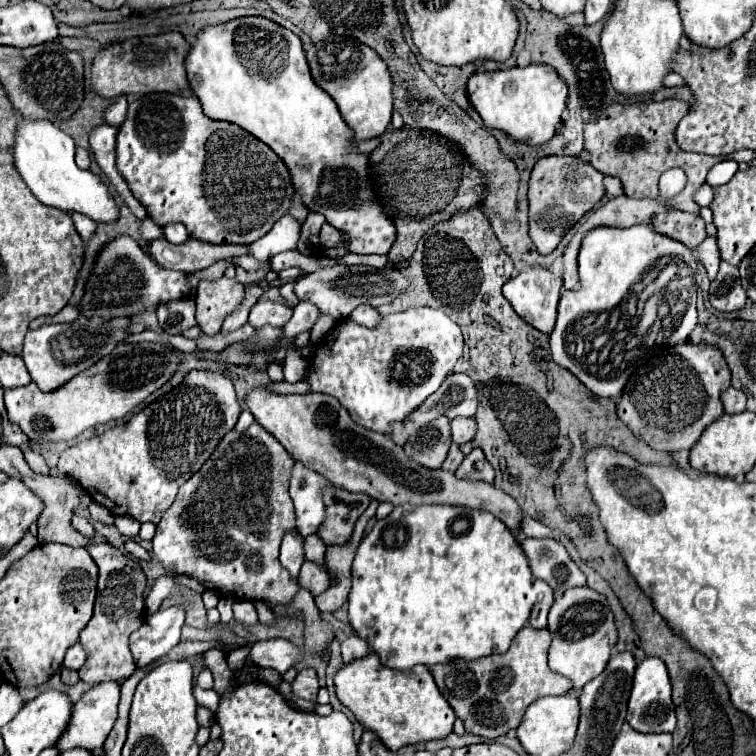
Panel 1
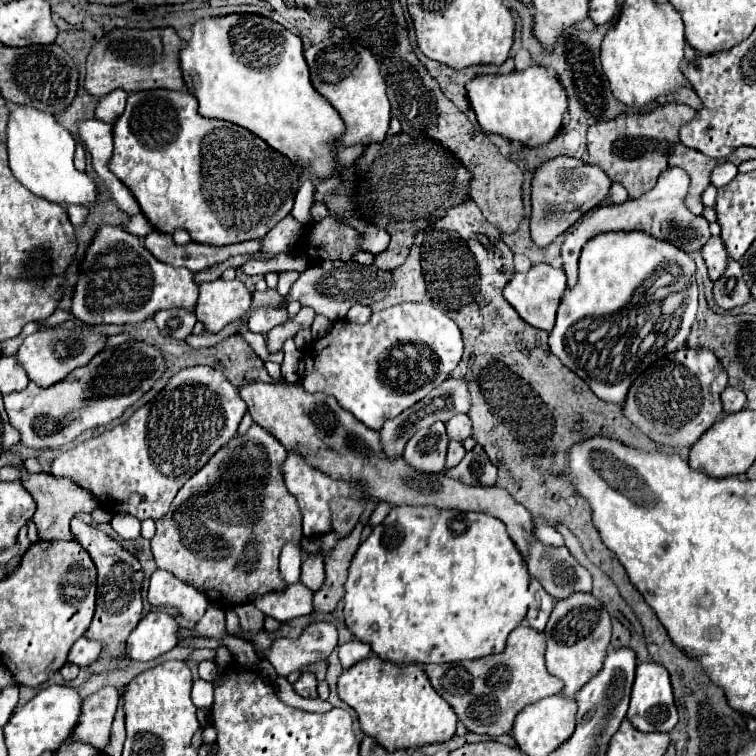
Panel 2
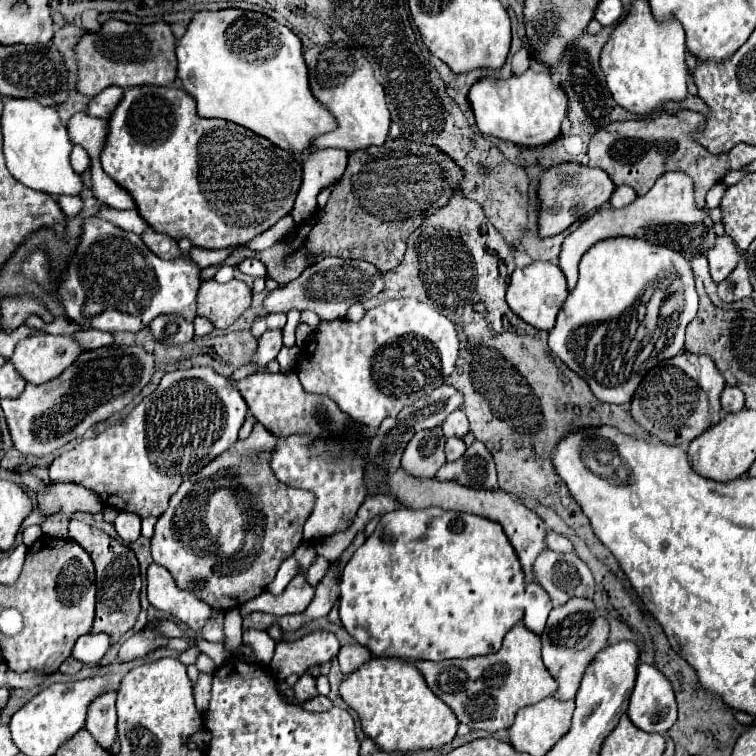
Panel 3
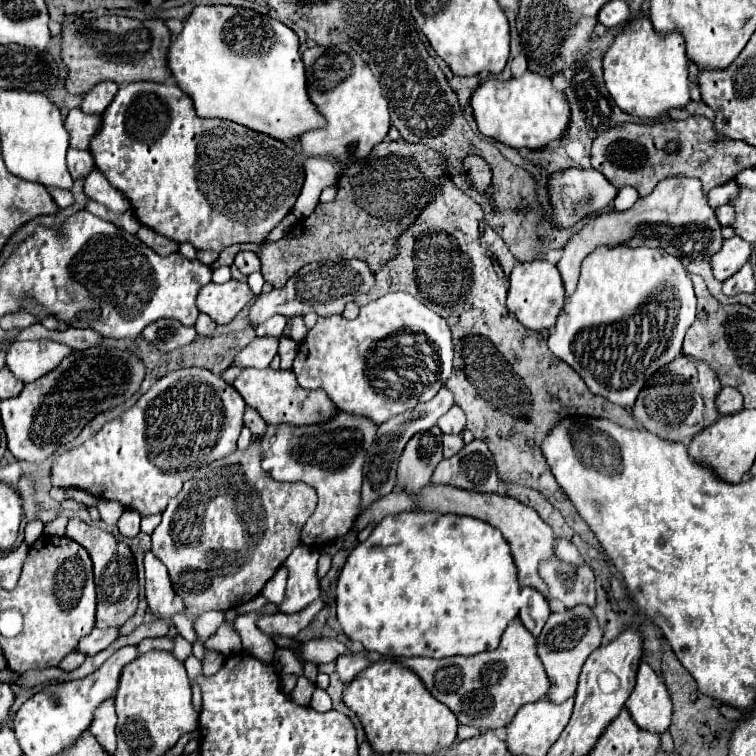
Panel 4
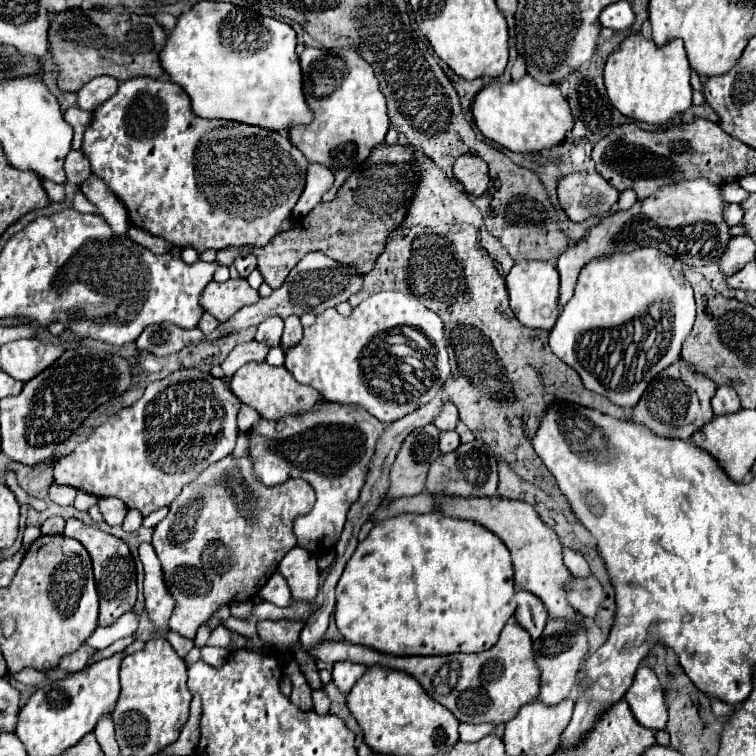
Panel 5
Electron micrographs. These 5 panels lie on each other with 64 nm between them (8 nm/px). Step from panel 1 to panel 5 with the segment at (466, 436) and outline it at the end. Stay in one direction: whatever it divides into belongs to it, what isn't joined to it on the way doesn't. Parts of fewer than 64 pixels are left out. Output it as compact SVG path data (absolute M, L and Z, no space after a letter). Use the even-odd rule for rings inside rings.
M446 402L440 416L434 420L434 426L440 430L454 430L456 424L458 424L458 408L452 402Z

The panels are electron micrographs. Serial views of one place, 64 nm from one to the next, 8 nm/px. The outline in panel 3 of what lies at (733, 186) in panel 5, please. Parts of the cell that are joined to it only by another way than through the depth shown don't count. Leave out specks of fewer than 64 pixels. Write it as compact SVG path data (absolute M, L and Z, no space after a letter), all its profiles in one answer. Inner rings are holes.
M714 184L714 186L708 190L708 194L706 194L706 206L708 206L708 208L718 208L724 190L726 190L724 184Z

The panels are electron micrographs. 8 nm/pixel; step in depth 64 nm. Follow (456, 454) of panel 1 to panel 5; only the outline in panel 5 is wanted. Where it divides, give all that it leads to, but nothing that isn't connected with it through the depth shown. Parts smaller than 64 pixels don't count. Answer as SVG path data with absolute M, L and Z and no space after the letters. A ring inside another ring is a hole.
M440 432L440 450L442 454L448 454L460 446L460 436L458 432Z

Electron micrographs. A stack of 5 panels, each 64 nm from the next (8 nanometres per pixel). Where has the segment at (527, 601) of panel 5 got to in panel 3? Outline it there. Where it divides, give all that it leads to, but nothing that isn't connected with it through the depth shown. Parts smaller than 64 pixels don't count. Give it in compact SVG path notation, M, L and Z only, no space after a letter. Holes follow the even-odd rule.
M532 582L528 584L528 588L532 588L532 600L524 612L524 624L536 632L536 634L542 634L544 630L544 624L546 624L546 618L552 610L552 602L550 602L550 596L542 590L540 584Z

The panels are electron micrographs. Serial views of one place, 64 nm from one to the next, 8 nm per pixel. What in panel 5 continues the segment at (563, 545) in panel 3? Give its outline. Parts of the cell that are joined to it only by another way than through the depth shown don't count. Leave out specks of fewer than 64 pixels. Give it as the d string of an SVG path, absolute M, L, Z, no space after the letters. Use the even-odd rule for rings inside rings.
M564 548L562 558L564 558L566 568L568 568L572 574L576 574L576 576L588 576L588 574L590 574L588 562L586 562L578 552L572 552L570 548Z

